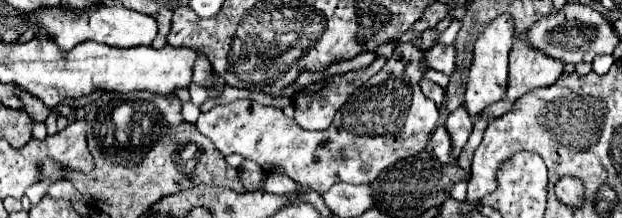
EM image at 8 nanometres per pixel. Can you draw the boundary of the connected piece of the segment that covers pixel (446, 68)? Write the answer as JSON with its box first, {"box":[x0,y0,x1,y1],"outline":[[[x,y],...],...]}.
{"box":[425,44,455,76],"outline":[[[437,44],[425,52],[425,60],[429,60],[429,68],[439,70],[447,76],[455,72],[455,48],[453,46]]]}

